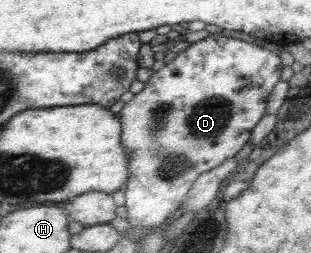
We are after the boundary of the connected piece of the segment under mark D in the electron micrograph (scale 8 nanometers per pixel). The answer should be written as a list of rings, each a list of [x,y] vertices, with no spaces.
[[[215,33],[215,35],[209,35],[206,39],[201,39],[201,41],[190,43],[185,49],[178,51],[173,60],[165,63],[161,69],[151,74],[147,82],[144,83],[143,89],[136,93],[127,103],[124,103],[119,114],[117,114],[121,124],[121,146],[127,150],[126,170],[128,178],[124,188],[124,207],[127,212],[127,216],[124,219],[129,224],[127,230],[159,226],[168,217],[175,216],[194,179],[201,173],[221,165],[221,162],[237,154],[243,145],[249,141],[250,131],[253,126],[264,116],[266,99],[273,86],[280,80],[282,68],[283,65],[280,63],[279,54],[275,53],[275,51],[267,50],[254,43],[233,39],[233,37],[225,37],[221,33]]]

